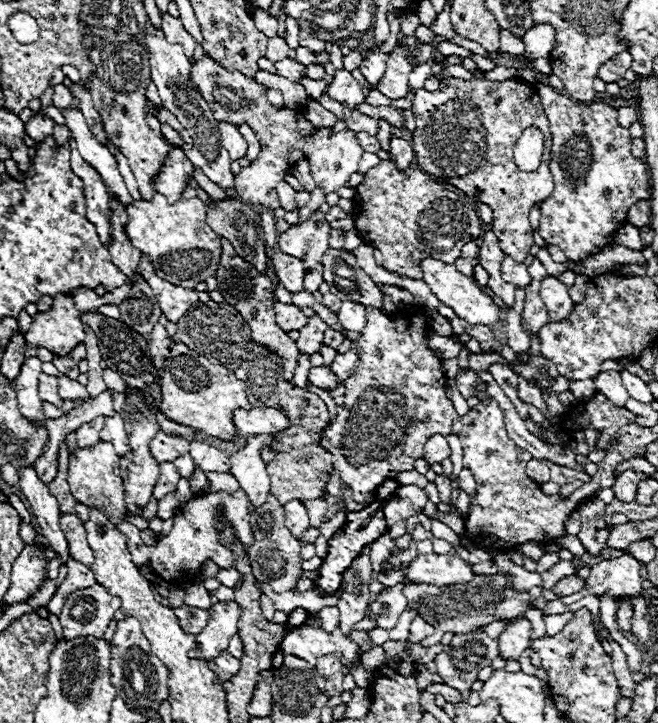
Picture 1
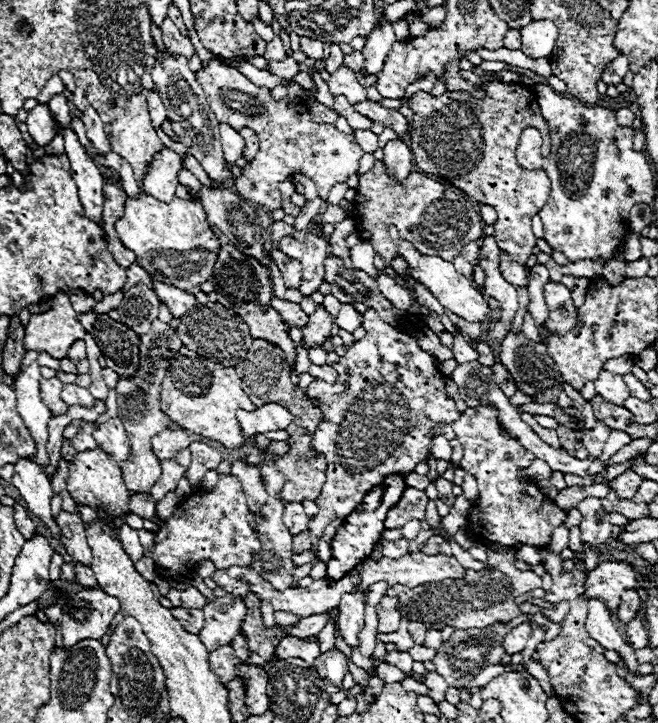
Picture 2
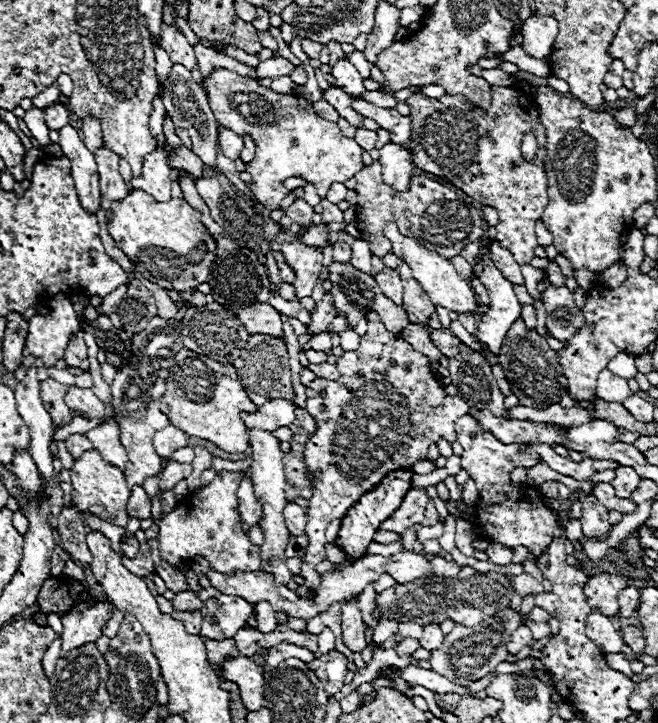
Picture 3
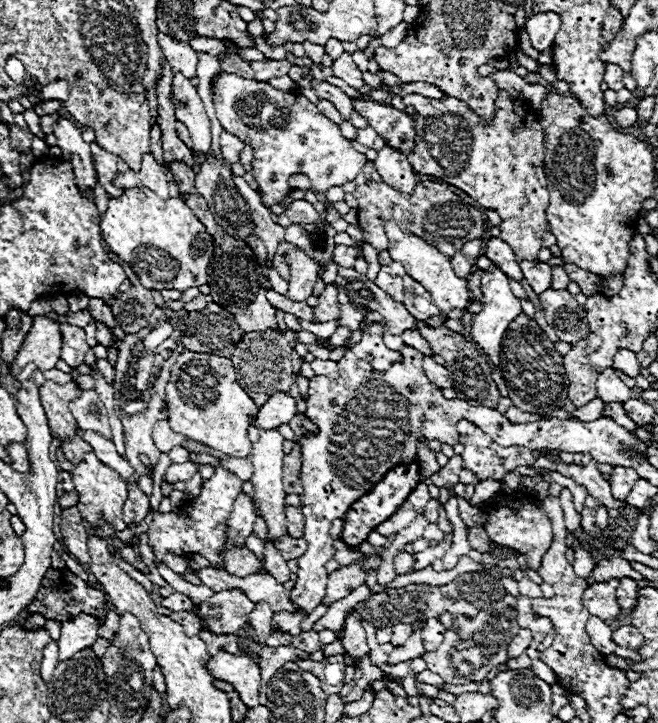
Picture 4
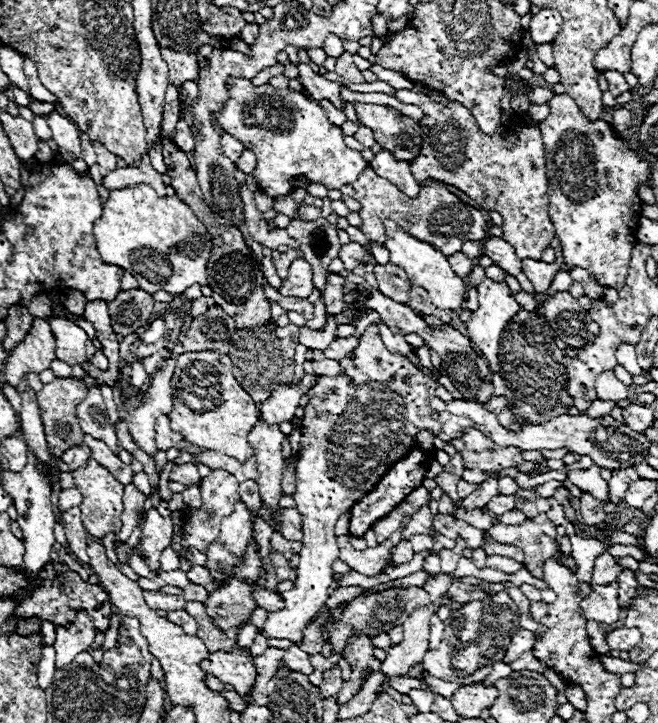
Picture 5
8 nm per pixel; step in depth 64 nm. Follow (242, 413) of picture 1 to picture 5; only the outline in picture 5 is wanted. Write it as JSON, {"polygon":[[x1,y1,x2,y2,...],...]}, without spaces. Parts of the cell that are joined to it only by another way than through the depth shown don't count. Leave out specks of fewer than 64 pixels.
{"polygon":[[306,374,304,380,300,384,290,384,290,386,278,386,272,396,258,406,260,410,260,418,264,420,264,424,272,426,272,424,280,424,286,420,292,420,296,408,298,408,298,400,304,396,304,392,308,392,312,388,312,384,316,382,316,376]]}

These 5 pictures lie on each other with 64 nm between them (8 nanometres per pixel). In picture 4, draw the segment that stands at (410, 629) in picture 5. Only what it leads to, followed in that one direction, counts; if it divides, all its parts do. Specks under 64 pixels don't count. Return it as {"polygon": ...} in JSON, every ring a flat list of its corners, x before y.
{"polygon":[[416,628,416,632,398,648,394,648,394,652,390,654,390,664,398,664,398,662,406,662,406,660,414,660,418,656,422,656,424,644,422,644,422,636,420,636,420,628]]}

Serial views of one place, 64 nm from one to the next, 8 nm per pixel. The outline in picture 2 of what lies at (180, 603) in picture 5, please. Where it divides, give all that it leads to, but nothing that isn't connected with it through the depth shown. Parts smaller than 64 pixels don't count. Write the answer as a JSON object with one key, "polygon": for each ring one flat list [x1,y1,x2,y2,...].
{"polygon":[[186,586,186,590,182,590,182,608,204,608,208,604,208,600,202,596,202,592,194,586]]}

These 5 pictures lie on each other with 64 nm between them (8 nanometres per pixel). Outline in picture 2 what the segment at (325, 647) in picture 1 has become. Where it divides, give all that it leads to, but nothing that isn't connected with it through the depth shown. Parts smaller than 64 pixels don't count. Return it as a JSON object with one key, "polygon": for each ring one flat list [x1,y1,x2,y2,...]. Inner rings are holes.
{"polygon":[[286,636,280,640,276,648,276,660,280,658,304,658,304,662,312,664,320,656,320,644,316,636,298,638,298,636],[358,647,352,648,352,652,349,658,354,664,356,664,358,667,363,668,365,671,373,671,374,674,376,673,376,669,373,667,370,659,364,657,360,653]]}

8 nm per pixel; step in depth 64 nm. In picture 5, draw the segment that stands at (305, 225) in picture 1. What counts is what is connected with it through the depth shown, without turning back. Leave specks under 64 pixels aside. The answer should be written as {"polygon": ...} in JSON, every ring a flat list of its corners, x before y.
{"polygon":[[298,256,290,266,290,274,280,288,280,294,294,296,294,298,308,298,312,294,312,290,314,290,312,266,308,260]]}

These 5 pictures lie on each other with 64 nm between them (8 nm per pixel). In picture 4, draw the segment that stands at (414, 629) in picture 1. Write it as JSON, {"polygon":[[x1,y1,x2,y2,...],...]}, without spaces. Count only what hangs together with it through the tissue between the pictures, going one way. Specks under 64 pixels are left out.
{"polygon":[[396,624,394,626,394,634,392,634,392,640,390,640,390,644,392,646,400,646,402,642,406,642,408,640,408,636,412,634,412,626,410,624]]}

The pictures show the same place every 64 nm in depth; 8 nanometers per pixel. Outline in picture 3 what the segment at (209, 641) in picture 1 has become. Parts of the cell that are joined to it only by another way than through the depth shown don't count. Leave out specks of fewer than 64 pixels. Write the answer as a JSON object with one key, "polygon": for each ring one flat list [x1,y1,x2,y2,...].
{"polygon":[[216,596,208,598,200,612,204,614,200,638,226,640,234,638,234,634,246,626,252,604,240,596]]}

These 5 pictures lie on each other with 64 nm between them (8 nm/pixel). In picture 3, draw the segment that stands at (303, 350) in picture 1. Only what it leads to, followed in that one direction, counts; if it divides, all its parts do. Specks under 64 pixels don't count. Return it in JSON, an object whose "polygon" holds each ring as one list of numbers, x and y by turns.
{"polygon":[[326,292,324,300,318,302,316,308,310,312,310,324,308,324,306,332,312,336,328,332,328,328,336,316,338,316,338,312,332,308,332,294]]}

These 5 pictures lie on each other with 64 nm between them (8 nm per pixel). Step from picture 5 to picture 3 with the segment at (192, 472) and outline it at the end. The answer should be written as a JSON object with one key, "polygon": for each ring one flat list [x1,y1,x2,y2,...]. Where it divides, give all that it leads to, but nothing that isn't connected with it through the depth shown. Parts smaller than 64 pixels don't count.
{"polygon":[[174,460,166,462,166,468,160,472,160,476,156,478,148,478,148,482,144,482,144,490,150,498,154,498,156,494,164,494,166,490,172,490,182,478,188,478,192,472,190,464,178,464]]}

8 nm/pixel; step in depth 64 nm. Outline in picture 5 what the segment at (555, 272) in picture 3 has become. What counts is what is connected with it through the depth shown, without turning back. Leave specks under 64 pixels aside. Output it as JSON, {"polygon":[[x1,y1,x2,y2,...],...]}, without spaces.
{"polygon":[[558,270,552,284,550,284,550,288,548,288,548,294,556,294,556,290,568,290,570,284,572,284,572,278,568,276,568,272]]}

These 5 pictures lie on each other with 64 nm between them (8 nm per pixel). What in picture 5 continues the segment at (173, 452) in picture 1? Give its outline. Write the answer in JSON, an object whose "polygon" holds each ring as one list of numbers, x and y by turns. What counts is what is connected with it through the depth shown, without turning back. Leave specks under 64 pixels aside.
{"polygon":[[160,416,156,420,156,448,158,450,170,450,174,448,178,442,182,442,182,434,170,430,170,420,168,416]]}

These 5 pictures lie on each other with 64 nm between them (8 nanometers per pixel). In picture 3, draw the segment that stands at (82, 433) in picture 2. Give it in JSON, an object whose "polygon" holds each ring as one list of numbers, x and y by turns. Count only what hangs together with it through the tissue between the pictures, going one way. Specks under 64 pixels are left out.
{"polygon":[[72,434,72,436,66,440,66,448,70,450,70,454,72,454,74,458,78,458,82,452,86,452,86,450,90,450,90,448,94,448,94,446,92,446,92,442,88,442,86,434]]}

